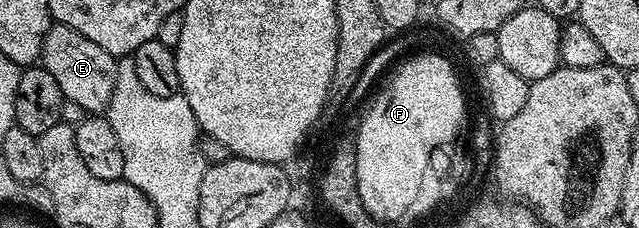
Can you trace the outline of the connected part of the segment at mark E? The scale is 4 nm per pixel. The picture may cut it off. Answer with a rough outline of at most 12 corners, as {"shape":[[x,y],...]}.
{"shape":[[54,22],[39,63],[85,113],[108,108],[117,59]]}

